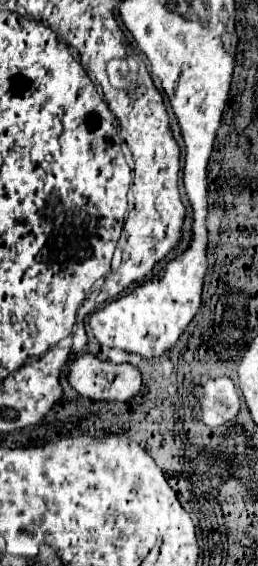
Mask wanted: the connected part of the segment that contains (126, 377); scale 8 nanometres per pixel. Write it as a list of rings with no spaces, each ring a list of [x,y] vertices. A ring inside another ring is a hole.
[[[90,353],[70,363],[68,375],[70,385],[82,397],[94,401],[112,401],[112,395],[118,395],[116,401],[124,403],[136,397],[142,387],[140,371],[136,367],[128,363],[114,365],[110,361],[100,361]]]

